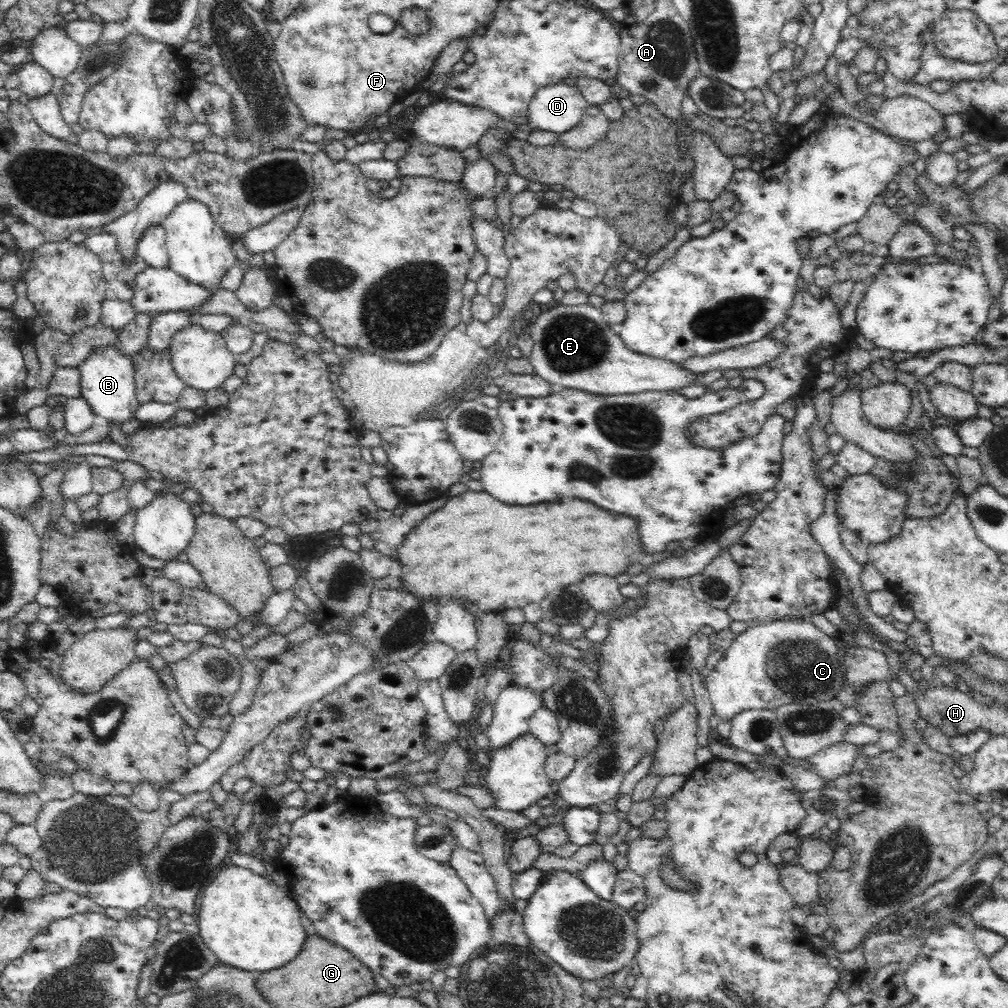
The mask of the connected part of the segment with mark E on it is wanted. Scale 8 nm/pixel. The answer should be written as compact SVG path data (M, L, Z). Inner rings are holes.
M578 304L578 306L558 305L547 311L540 310L532 320L532 326L528 326L534 346L529 357L529 362L534 368L535 374L544 378L550 385L556 388L572 388L591 393L592 395L636 395L642 392L679 392L681 389L698 385L699 376L688 371L683 364L672 363L665 359L645 356L632 351L615 334L610 325L603 320L601 310L590 305Z

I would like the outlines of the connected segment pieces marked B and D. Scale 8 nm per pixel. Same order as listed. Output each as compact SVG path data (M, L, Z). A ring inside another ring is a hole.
M115 345L93 349L80 364L81 396L88 401L93 414L105 418L108 422L125 422L134 416L141 405L135 394L135 371L133 358L126 357Z
M565 83L539 88L529 104L529 123L535 131L562 134L579 123L589 102L577 87Z

